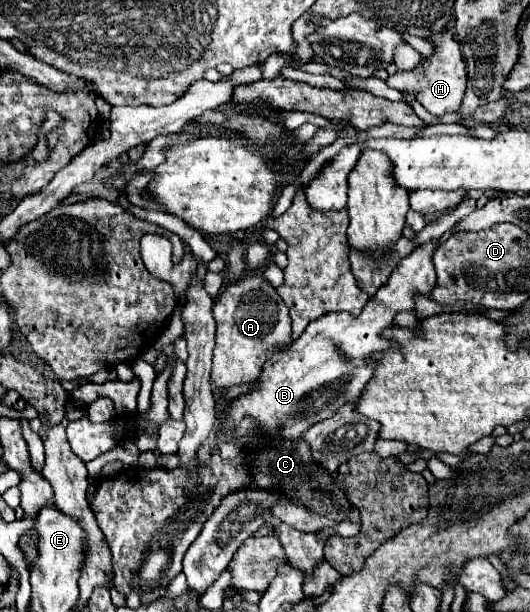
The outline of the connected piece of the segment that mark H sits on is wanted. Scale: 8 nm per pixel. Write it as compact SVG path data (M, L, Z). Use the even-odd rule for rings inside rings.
M447 30L437 36L431 36L431 40L435 44L435 56L427 58L423 66L411 72L397 72L395 76L389 76L387 84L401 92L415 94L421 106L433 116L443 116L447 112L459 112L463 94L467 90L467 72L465 72L463 56L459 52L459 44L453 40L453 34Z

